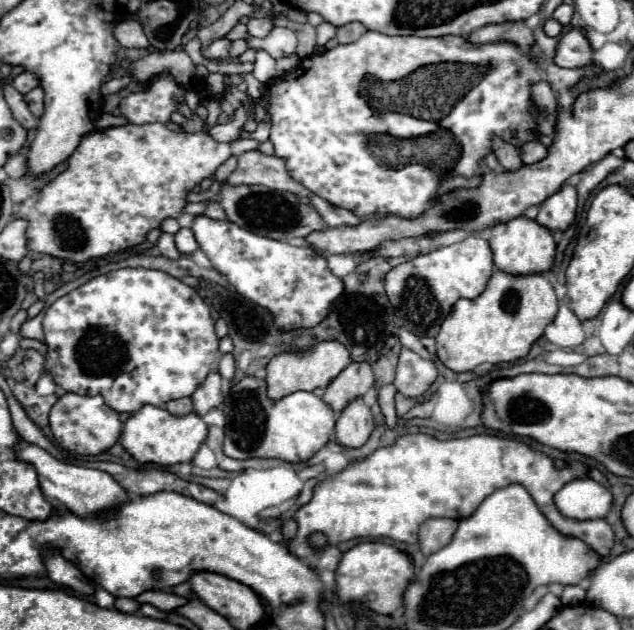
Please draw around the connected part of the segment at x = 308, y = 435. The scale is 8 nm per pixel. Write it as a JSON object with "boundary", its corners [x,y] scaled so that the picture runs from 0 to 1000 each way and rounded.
{"boundary":[[[386,598],[364,614],[355,633],[355,722],[368,729],[421,729],[434,725],[453,735],[487,732],[509,706],[516,706],[528,684],[528,652],[484,621],[468,621],[450,633],[427,637],[412,624],[412,598]]]}

